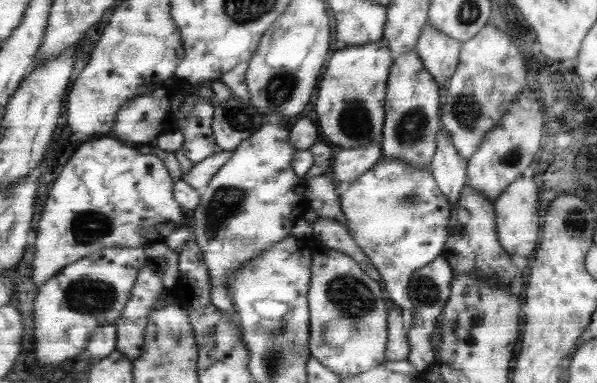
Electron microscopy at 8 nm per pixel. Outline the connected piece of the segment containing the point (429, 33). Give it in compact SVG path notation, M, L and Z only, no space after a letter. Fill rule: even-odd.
M426 23L418 37L415 51L435 80L447 89L451 76L458 70L462 42Z

